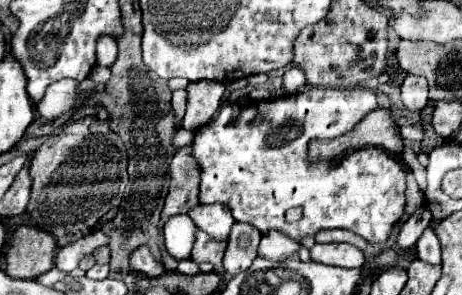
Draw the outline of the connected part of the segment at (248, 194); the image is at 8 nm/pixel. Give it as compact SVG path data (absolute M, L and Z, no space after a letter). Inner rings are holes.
M312 87L312 89L304 89L296 95L286 95L286 97L278 97L278 99L270 99L270 101L262 101L262 103L252 103L250 107L238 107L238 105L226 105L220 109L220 113L216 113L216 117L204 125L204 129L196 131L196 137L192 141L194 147L194 157L196 161L202 165L202 183L200 183L200 203L222 203L226 207L230 207L232 215L236 221L244 221L244 223L252 223L256 229L260 229L262 233L266 233L268 229L276 227L282 229L284 233L288 233L292 239L302 239L306 235L314 235L316 231L322 229L348 229L352 233L358 233L362 239L366 239L368 243L384 243L390 233L392 227L402 219L404 215L404 191L406 191L406 169L400 169L400 163L390 155L384 153L384 149L376 149L376 147L364 147L364 149L356 149L356 153L348 153L344 157L340 157L338 163L334 161L318 161L318 163L308 163L306 155L308 155L308 143L314 139L334 139L340 135L346 135L356 121L360 121L360 117L364 117L364 113L370 113L372 109L376 109L376 93L372 89L322 89L322 87ZM290 207L302 207L304 215L298 223L288 223L284 219L284 213Z

